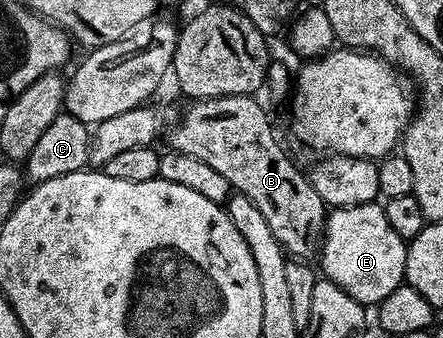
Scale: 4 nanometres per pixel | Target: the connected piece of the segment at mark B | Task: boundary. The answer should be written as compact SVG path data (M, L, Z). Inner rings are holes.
M239 94L193 101L176 127L167 131L167 145L179 154L198 156L198 160L222 172L233 191L246 196L262 212L282 249L293 259L308 260L323 243L326 207L322 196L312 187L311 177L305 171L303 174L280 147L267 112L256 100Z

